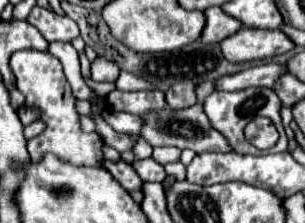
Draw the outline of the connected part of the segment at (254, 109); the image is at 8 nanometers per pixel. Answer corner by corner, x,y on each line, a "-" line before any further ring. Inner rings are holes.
248,87
248,89
240,89
240,91
232,91
232,93
212,93
212,95
208,95
204,99
204,113
208,115
212,127
218,129
230,141
232,149
236,153
242,153
242,155
246,155
246,153
260,155
262,153
256,147
246,147
246,139
244,139
244,127
254,117
268,117
276,125
276,129
280,133
278,143
272,149
266,149
264,151
266,155
268,153
280,153
280,151
286,151
288,149
288,139
286,139
286,133
284,133
282,123
280,123
280,107
282,107
282,103
280,103
278,95
272,89
268,89
268,87

